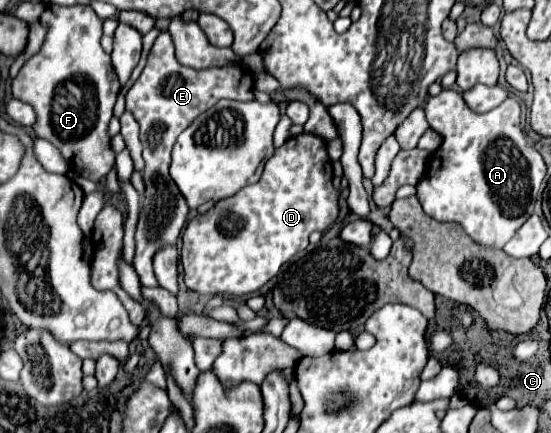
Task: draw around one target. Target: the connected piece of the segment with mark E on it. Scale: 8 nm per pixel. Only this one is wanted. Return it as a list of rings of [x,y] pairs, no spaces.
[[[161,31],[155,39],[147,63],[127,91],[127,111],[131,111],[141,125],[141,143],[143,143],[143,181],[145,195],[141,203],[141,213],[135,229],[135,257],[133,267],[141,277],[145,287],[157,287],[153,275],[153,257],[167,245],[175,245],[181,227],[189,215],[187,201],[181,191],[175,187],[175,181],[169,175],[171,149],[177,137],[199,117],[203,111],[211,109],[219,99],[233,101],[253,101],[253,73],[241,63],[239,67],[209,67],[207,71],[195,71],[193,67],[183,67],[175,59],[175,47],[169,31]]]

